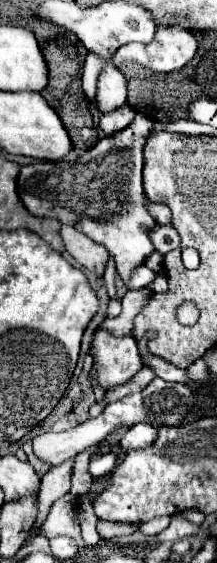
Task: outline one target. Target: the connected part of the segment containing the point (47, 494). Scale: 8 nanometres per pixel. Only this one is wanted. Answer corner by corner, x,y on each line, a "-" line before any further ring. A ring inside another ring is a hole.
73,459
71,461
65,461
63,465
57,465
57,467
51,467
49,473
41,479
41,491
39,491
39,497
37,497
37,517
35,517
35,523
29,531
29,537
25,539
23,547
27,547
31,543
31,539
35,539
37,531
39,531
39,525
47,519
49,515
49,507
59,499
63,497
65,493
69,493
69,487
71,487
71,469
73,469

